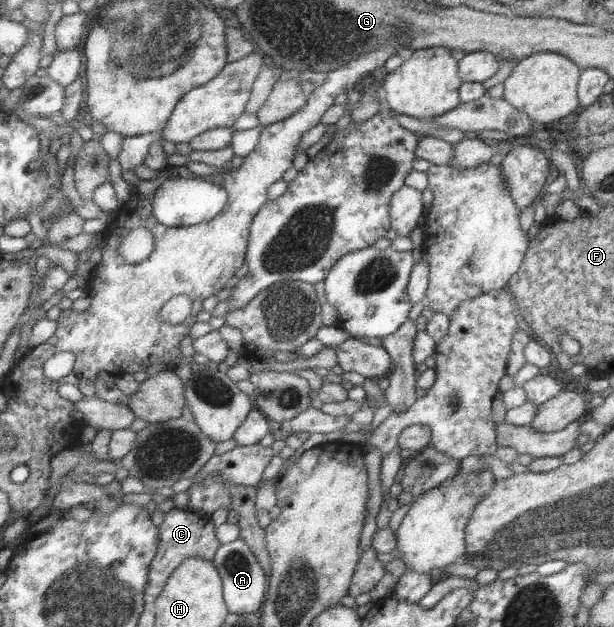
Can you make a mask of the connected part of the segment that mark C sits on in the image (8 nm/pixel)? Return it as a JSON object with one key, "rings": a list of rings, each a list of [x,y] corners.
{"rings":[[[172,508],[164,513],[162,523],[158,526],[158,545],[155,556],[151,560],[142,596],[146,608],[151,607],[154,599],[161,593],[166,579],[175,567],[185,558],[203,558],[212,561],[216,550],[220,547],[214,534],[213,523],[209,516],[195,513],[191,509]]]}

